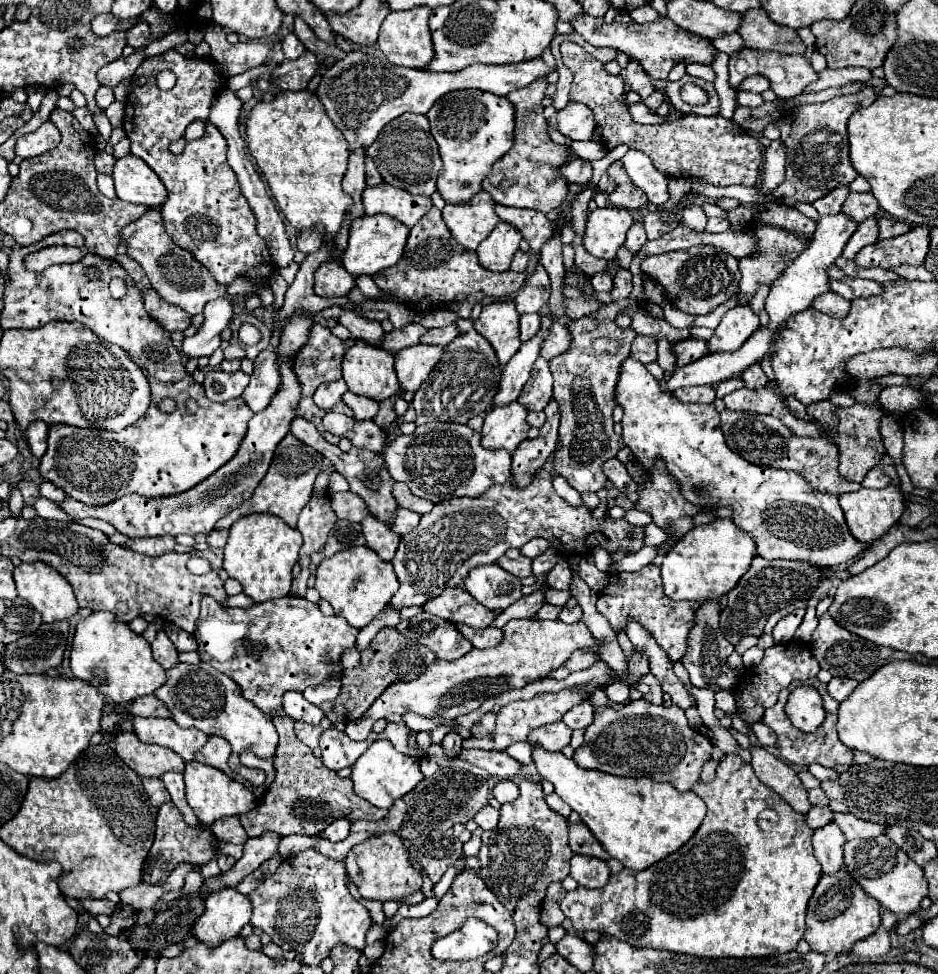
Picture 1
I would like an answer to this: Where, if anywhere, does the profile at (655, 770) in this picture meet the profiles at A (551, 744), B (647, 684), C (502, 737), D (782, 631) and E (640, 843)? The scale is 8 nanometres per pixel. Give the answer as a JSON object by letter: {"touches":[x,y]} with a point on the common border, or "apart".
{"A":{"touches":[566,724]},"B":{"touches":[652,703]},"C":{"touches":[572,708]},"D":"apart","E":{"touches":[629,776]}}

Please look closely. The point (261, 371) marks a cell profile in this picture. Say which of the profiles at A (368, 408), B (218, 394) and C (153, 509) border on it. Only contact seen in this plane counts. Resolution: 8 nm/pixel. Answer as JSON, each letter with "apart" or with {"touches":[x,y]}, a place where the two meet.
{"A":"apart","B":{"touches":[245,387]},"C":{"touches":[279,383]}}

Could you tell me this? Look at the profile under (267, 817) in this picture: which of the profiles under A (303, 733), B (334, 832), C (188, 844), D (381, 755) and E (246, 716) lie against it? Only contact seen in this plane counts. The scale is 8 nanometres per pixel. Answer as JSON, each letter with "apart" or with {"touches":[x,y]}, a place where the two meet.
{"A":{"touches":[298,737]},"B":{"touches":[335,821]},"C":"apart","D":{"touches":[364,798]},"E":{"touches":[277,736]}}

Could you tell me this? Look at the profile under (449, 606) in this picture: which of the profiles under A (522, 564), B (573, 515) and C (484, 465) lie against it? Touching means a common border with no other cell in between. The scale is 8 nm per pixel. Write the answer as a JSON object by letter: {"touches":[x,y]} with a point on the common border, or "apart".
{"A":"apart","B":{"touches":[440,593]},"C":"apart"}

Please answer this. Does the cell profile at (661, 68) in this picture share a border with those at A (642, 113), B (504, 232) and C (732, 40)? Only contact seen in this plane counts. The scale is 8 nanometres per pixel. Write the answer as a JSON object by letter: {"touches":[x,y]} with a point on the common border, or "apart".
{"A":"apart","B":"apart","C":{"touches":[712,45]}}

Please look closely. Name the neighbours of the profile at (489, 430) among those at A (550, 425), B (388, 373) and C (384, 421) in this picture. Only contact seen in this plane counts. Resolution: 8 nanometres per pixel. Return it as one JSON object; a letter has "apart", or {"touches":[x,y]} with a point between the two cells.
{"A":{"touches":[519,445]},"B":"apart","C":"apart"}

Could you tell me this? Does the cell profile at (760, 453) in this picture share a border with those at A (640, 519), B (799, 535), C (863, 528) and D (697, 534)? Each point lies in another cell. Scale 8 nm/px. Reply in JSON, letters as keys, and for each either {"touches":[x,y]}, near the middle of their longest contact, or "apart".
{"A":"apart","B":{"touches":[770,466]},"C":{"touches":[849,491]},"D":"apart"}

